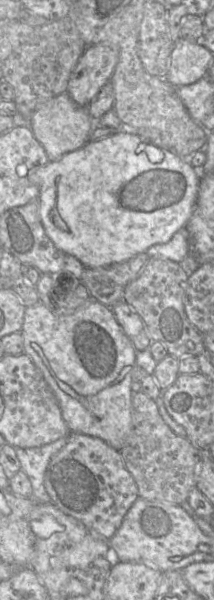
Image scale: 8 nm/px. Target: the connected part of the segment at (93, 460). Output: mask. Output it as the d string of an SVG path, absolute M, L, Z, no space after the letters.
M70 433L66 445L52 456L45 472L44 485L54 505L107 541L120 528L124 516L139 497L136 482L126 469L120 452L98 437L81 433Z

